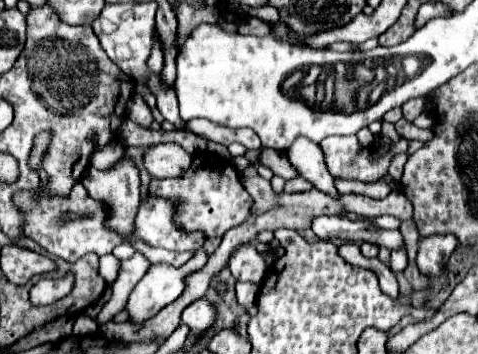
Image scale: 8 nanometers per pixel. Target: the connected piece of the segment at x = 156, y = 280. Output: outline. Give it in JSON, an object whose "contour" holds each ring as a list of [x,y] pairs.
{"contour":[[[200,248],[195,256],[180,268],[173,268],[167,264],[153,264],[147,270],[147,274],[137,282],[135,290],[131,292],[125,304],[129,322],[143,324],[149,318],[153,318],[161,308],[177,300],[183,292],[183,276],[200,270],[207,260],[208,255]]]}

